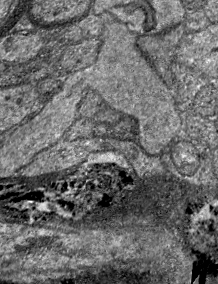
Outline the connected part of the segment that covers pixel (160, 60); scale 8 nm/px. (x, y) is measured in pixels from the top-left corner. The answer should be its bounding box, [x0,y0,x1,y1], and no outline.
[137,24,186,99]

